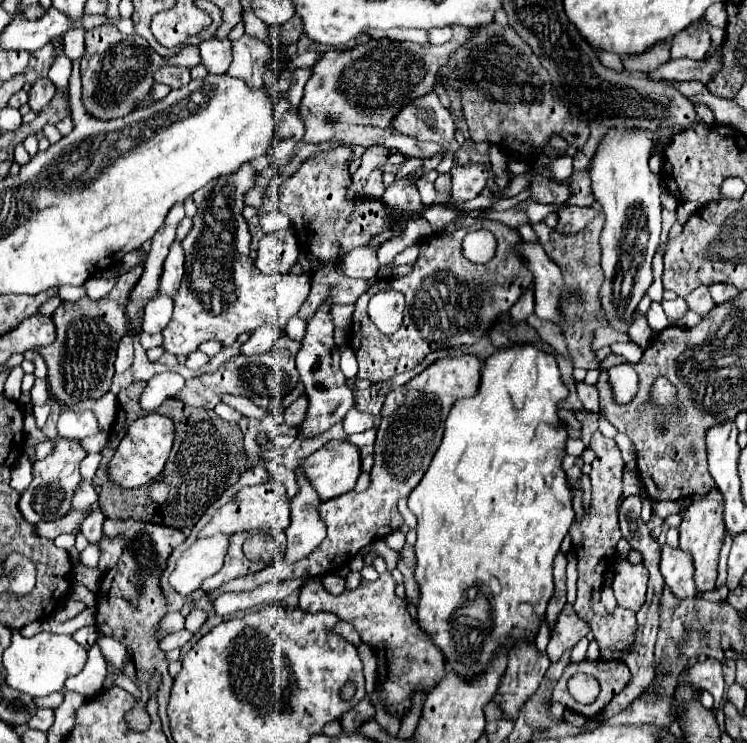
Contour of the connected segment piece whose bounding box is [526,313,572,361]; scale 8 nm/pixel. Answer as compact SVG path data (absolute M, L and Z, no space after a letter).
M534 313L526 319L526 323L528 323L530 327L534 327L536 333L538 333L538 337L540 337L542 341L546 341L548 345L552 345L560 357L564 357L566 361L572 361L572 355L570 355L570 351L568 351L566 339L562 337L564 333L562 333L560 325L554 325L554 323L550 323L550 321L542 321L542 319L538 319Z

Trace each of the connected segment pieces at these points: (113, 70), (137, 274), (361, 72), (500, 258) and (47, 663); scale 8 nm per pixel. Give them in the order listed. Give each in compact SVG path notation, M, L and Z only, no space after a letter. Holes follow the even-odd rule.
M110 25L86 33L86 55L80 61L82 103L88 115L102 121L124 117L138 109L140 103L146 103L152 97L152 75L160 67L174 63L194 67L200 63L200 49L196 45L186 45L172 57L162 57L150 45L142 45L146 43L144 39L140 39L136 45L118 45L124 39L126 35L122 35Z
M134 267L132 271L128 271L118 279L116 287L104 299L92 301L84 297L76 303L62 301L54 311L52 319L56 323L58 337L50 347L38 349L38 353L44 357L48 365L48 387L60 403L70 405L84 399L98 399L104 393L108 393L114 375L116 349L120 339L128 331L126 303L140 277L142 277L142 267ZM62 323L80 323L80 325L62 327Z
M454 27L454 39L452 39L450 43L446 43L446 45L440 45L440 47L436 47L436 45L426 45L426 47L422 47L422 45L416 45L416 43L408 43L408 41L392 41L392 39L386 39L386 37L384 37L384 39L370 39L370 41L360 43L360 45L356 45L354 49L348 49L348 51L326 51L326 53L322 53L320 59L316 61L316 65L312 67L312 75L310 75L310 79L308 79L308 83L306 83L304 99L302 99L302 103L300 103L300 119L304 121L304 129L306 129L306 133L304 133L304 137L298 141L298 147L304 147L304 145L322 145L322 143L334 143L334 141L344 141L346 145L362 145L362 147L384 145L384 147L390 147L390 149L398 149L400 153L404 153L404 155L408 155L408 157L422 157L422 159L426 159L426 157L434 157L434 155L438 155L438 153L442 151L442 147L440 147L438 143L408 141L406 135L400 135L400 133L394 131L392 121L394 121L394 117L398 115L398 111L400 111L406 103L410 103L410 101L414 101L414 99L418 99L418 97L422 97L422 95L434 91L434 85L438 83L440 67L448 65L450 55L454 55L454 53L456 53L460 47L464 47L466 41L470 41L470 39L472 39L472 31L470 31L470 29Z
M490 221L490 231L496 235L498 239L498 249L496 249L496 257L490 263L478 265L468 261L462 255L462 239L472 231L472 227L462 227L452 231L452 235L448 237L448 233L434 233L426 239L420 239L420 247L418 247L418 259L414 261L412 273L404 275L404 277L394 277L394 279L382 279L376 281L366 295L362 295L356 303L354 303L354 313L352 313L352 323L350 323L350 331L348 331L348 347L356 353L358 359L358 379L368 379L372 385L382 383L392 379L398 373L404 373L408 369L412 369L418 361L422 361L430 351L440 349L440 347L452 347L452 345L474 345L488 329L490 325L504 315L522 295L524 289L528 289L532 285L532 275L530 269L526 265L526 261L522 257L516 255L514 247L520 245L522 237L518 233L518 229L512 229L500 221ZM386 285L390 289L396 289L400 293L404 293L406 297L406 311L404 311L404 321L402 327L394 333L394 335L384 335L382 331L378 331L375 324L372 323L370 315L368 315L368 301L374 293L378 293L380 289L386 289Z
M12 631L12 643L4 651L2 665L6 671L6 683L16 691L22 691L30 697L46 697L64 687L64 681L72 675L78 675L88 659L88 651L78 645L72 635L54 635L38 633L32 639L24 639L20 631Z

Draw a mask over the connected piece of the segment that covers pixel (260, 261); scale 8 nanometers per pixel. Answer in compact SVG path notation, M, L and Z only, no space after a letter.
M292 229L268 233L258 243L258 259L254 261L262 273L288 273L298 261L300 243Z

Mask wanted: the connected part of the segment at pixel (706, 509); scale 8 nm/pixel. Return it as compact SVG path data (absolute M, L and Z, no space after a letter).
M714 487L710 489L702 499L690 503L690 507L682 513L680 523L680 547L684 551L690 551L694 557L696 567L696 587L700 591L712 591L716 585L716 567L718 567L718 553L724 539L724 495Z

